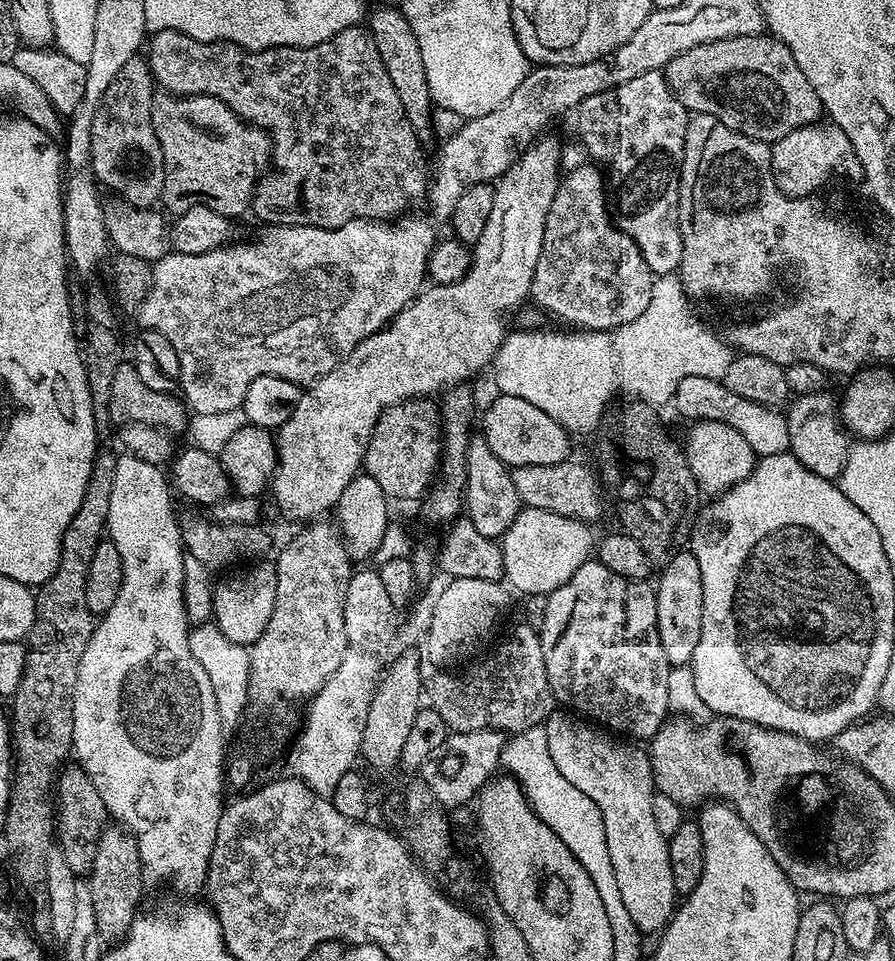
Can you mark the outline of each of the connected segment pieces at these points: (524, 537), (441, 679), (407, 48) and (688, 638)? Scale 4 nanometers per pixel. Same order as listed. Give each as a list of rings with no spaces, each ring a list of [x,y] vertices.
[[[521,507],[519,514],[514,518],[510,530],[502,537],[504,550],[504,580],[513,584],[520,592],[528,596],[540,596],[558,590],[558,586],[565,584],[588,561],[594,552],[594,536],[587,523],[574,518],[566,518],[562,514],[550,514],[550,510]]]
[[[520,624],[500,645],[496,648],[496,653],[493,656],[488,656],[485,658],[481,664],[476,664],[473,668],[468,668],[465,670],[461,676],[444,676],[448,674],[436,674],[440,676],[431,677],[430,683],[426,688],[426,700],[431,708],[438,710],[438,714],[442,714],[442,722],[446,722],[446,726],[452,732],[464,732],[464,731],[476,731],[482,730],[483,728],[491,728],[494,731],[500,731],[505,734],[515,734],[517,732],[525,732],[531,728],[541,727],[547,721],[548,715],[550,713],[557,711],[558,705],[556,702],[556,695],[550,690],[550,682],[546,678],[546,658],[542,654],[542,642],[540,641],[539,631],[535,627],[532,628],[528,624]]]
[[[399,7],[374,8],[367,17],[366,27],[372,33],[374,46],[378,46],[378,58],[382,58],[382,66],[386,66],[386,74],[390,74],[390,82],[394,82],[394,90],[398,90],[402,110],[406,110],[406,118],[412,123],[417,138],[420,139],[421,145],[428,146],[428,143],[434,140],[432,126],[434,105],[430,86],[426,82],[426,66],[422,62],[421,47],[418,46],[410,22]]]
[[[691,550],[675,552],[660,569],[660,581],[655,581],[656,605],[658,606],[658,638],[662,638],[662,650],[673,666],[691,665],[694,652],[698,650],[698,638],[702,634],[702,570],[698,570],[698,558]]]

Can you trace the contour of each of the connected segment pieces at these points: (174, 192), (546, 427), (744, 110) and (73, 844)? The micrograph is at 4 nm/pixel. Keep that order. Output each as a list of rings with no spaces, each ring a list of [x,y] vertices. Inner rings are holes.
[[[156,94],[152,97],[150,118],[164,159],[164,185],[159,203],[165,204],[163,207],[169,213],[179,214],[190,210],[190,206],[210,206],[210,210],[218,214],[237,218],[251,209],[258,173],[269,167],[272,158],[272,137],[265,129],[240,119],[234,110],[230,110],[230,106],[226,106],[226,102],[216,96]]]
[[[497,395],[497,400],[484,412],[484,428],[482,434],[502,458],[502,462],[509,468],[521,468],[522,466],[554,466],[554,462],[562,462],[569,459],[572,448],[570,434],[550,414],[538,410],[538,406],[526,402],[526,398],[514,398],[513,396]]]
[[[771,34],[735,36],[694,46],[678,54],[678,58],[671,60],[662,71],[670,90],[689,113],[710,114],[751,140],[771,142],[786,138],[786,134],[805,128],[807,124],[815,124],[822,116],[822,105],[814,86],[810,86],[806,74],[798,70],[794,54],[790,54],[788,47]]]
[[[79,766],[65,767],[58,777],[58,783],[54,789],[54,819],[58,846],[66,858],[66,863],[69,864],[70,870],[74,870],[77,874],[91,873],[94,866],[94,854],[98,854],[98,842],[102,838],[110,817],[102,798],[98,795],[98,790],[94,790],[94,782],[90,782],[88,775]]]

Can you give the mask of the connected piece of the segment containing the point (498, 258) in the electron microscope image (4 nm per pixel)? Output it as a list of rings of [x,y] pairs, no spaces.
[[[547,136],[527,145],[504,175],[495,181],[494,207],[482,229],[482,238],[478,238],[471,249],[472,265],[468,271],[452,284],[425,287],[386,327],[358,342],[358,346],[354,346],[354,350],[350,350],[347,358],[338,362],[334,370],[319,376],[301,391],[294,414],[290,414],[278,429],[278,463],[270,485],[270,493],[286,515],[308,522],[335,509],[338,498],[342,498],[342,490],[346,490],[361,471],[374,426],[387,408],[403,400],[432,398],[449,386],[463,385],[495,361],[496,351],[506,335],[504,315],[515,313],[529,299],[532,291],[538,254],[542,254],[546,214],[550,214],[550,202],[554,202],[562,179],[560,144],[554,137]]]

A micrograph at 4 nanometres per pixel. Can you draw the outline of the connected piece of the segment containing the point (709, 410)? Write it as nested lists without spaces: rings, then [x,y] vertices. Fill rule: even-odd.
[[[682,378],[674,390],[670,401],[671,407],[676,407],[676,412],[680,416],[685,416],[688,422],[698,420],[717,420],[726,422],[750,442],[750,450],[756,452],[757,457],[773,456],[789,451],[788,446],[788,418],[777,409],[765,408],[758,402],[750,402],[750,398],[742,398],[734,394],[719,380],[710,378]]]

